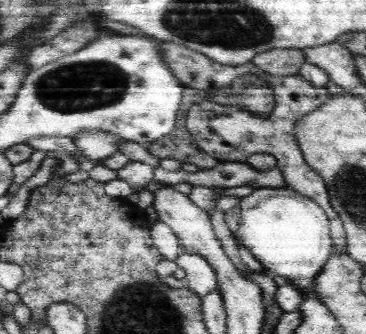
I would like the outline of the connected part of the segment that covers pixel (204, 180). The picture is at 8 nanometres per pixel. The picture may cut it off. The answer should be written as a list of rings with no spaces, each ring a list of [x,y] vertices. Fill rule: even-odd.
[[[219,161],[216,167],[208,171],[199,170],[198,173],[186,171],[167,171],[162,167],[154,169],[155,180],[166,185],[176,183],[189,183],[202,187],[238,187],[250,185],[253,188],[271,187],[272,189],[284,189],[284,176],[278,167],[270,171],[258,171],[246,162]]]

